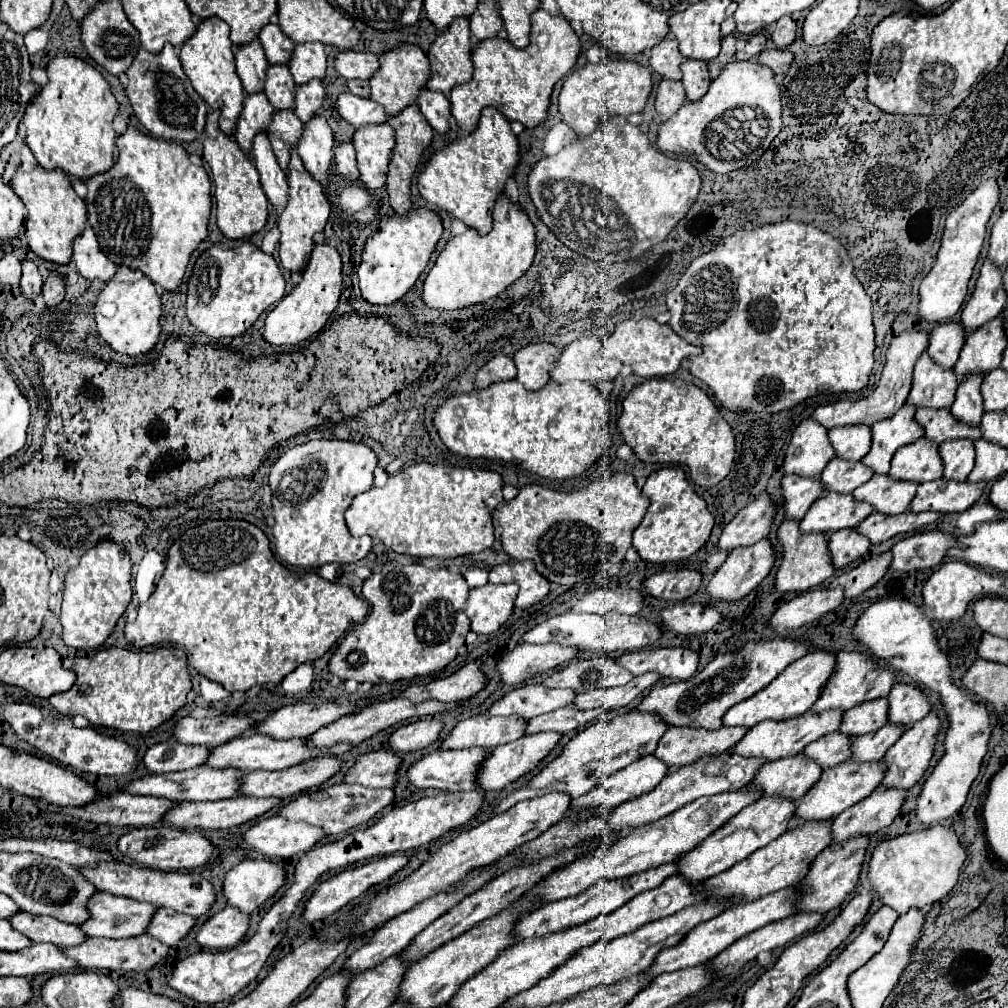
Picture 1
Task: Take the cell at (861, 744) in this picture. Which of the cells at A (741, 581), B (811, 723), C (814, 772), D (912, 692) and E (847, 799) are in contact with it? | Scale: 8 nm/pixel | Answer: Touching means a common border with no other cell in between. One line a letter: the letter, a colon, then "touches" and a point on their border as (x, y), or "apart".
A: apart
B: apart
C: apart
D: touches (896, 725)
E: touches (863, 762)

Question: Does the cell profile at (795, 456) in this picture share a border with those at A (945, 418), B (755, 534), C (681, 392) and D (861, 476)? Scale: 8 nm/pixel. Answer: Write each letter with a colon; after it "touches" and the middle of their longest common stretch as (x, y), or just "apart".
A: apart
B: apart
C: apart
D: touches (825, 466)

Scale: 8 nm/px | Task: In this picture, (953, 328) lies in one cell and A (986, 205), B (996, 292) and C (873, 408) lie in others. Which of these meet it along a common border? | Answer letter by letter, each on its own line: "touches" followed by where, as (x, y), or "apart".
A: touches (942, 323)
B: touches (964, 328)
C: touches (928, 341)

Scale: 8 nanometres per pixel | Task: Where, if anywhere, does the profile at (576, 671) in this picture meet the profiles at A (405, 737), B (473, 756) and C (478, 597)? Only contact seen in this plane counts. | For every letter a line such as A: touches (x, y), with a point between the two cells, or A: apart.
A: apart
B: apart
C: apart

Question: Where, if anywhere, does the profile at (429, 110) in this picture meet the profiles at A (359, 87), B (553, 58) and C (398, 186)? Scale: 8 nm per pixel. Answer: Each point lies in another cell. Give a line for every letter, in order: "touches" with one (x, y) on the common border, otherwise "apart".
A: apart
B: touches (450, 104)
C: touches (424, 116)

